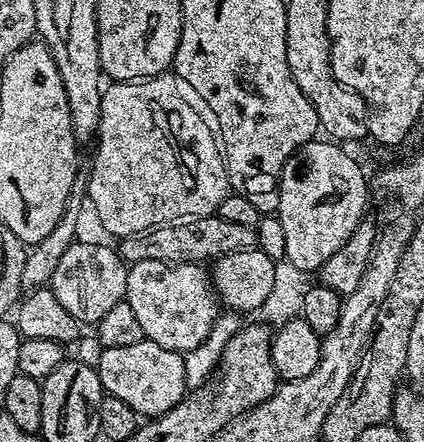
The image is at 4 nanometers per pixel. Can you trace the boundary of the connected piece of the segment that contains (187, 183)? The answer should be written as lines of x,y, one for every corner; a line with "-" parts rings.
167,72
137,82
111,81
102,91
96,135
98,147
94,150
94,163
88,171
88,195
96,204
101,223
115,239
121,240
192,218
211,217
230,190
224,154
215,131
213,134
211,123
206,123
190,107
189,100
178,91
178,86
179,79

